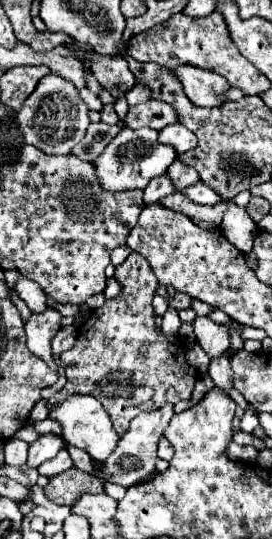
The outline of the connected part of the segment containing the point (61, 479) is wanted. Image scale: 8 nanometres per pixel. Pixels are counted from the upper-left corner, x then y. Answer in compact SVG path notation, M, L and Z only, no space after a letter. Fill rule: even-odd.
M69 468L67 472L51 476L49 484L45 486L45 496L55 504L65 506L73 506L79 494L101 494L101 492L103 480L93 474L79 472L77 468Z

